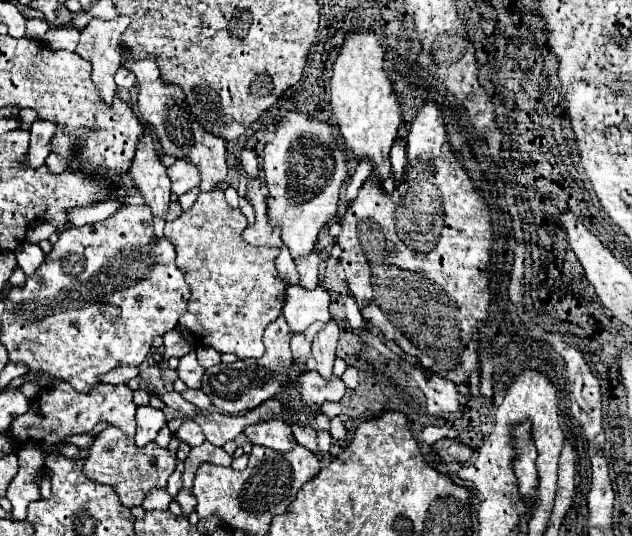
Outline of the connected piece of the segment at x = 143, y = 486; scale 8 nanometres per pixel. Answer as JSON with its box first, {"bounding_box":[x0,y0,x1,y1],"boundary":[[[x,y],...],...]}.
{"bounding_box":[82,426,176,507],"boundary":[[[109,426],[96,437],[82,473],[92,481],[110,485],[124,507],[136,507],[142,505],[142,501],[152,489],[166,487],[166,481],[174,473],[174,467],[176,467],[176,455],[170,453],[168,449],[162,449],[156,443],[136,447],[134,437],[126,437],[122,435],[122,431]]]}

